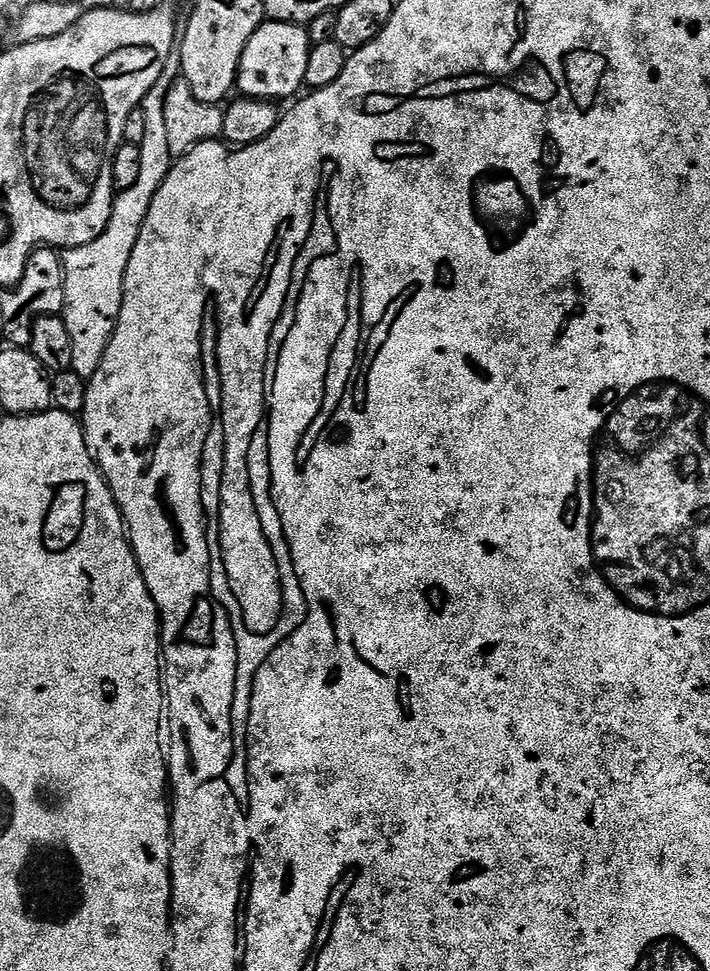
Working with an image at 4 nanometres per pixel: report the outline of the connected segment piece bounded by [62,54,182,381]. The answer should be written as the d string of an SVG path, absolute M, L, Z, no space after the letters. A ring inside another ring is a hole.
M173 54L166 62L166 70L158 74L158 82L150 86L144 99L142 107L146 116L146 134L139 144L142 150L142 167L138 173L138 182L134 182L130 190L115 193L110 222L106 222L106 230L102 230L102 234L98 234L94 242L67 249L62 256L66 290L62 315L66 322L66 330L70 330L70 343L74 346L72 371L77 372L86 381L92 379L106 354L106 346L110 346L110 338L114 334L118 314L122 310L124 279L130 254L134 254L138 234L142 234L146 214L150 214L150 202L154 202L154 194L158 194L162 182L166 182L166 174L170 174L174 163L166 134L163 102L175 80L182 76L181 66L182 58L179 54Z

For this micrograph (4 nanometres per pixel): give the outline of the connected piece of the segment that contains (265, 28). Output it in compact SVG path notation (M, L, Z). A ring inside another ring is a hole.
M277 20L260 24L258 30L254 30L254 38L246 42L246 50L242 50L242 62L236 75L239 95L250 100L291 101L297 95L295 92L305 87L306 66L310 63L312 46L305 25Z

